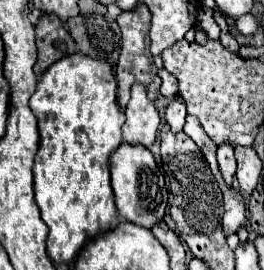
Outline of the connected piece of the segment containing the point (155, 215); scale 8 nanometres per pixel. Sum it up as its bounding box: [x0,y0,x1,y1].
[111,143,167,229]

